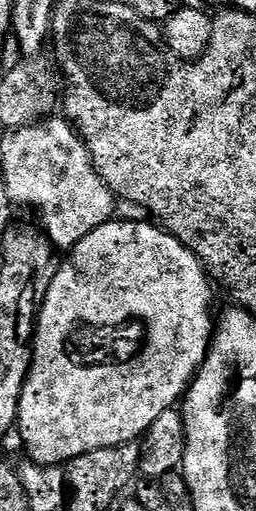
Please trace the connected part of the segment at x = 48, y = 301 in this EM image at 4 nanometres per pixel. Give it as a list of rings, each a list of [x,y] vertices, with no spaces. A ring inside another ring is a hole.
[[[119,219],[97,226],[93,234],[85,234],[85,238],[70,249],[68,256],[71,257],[58,265],[44,302],[37,309],[31,368],[24,382],[17,423],[17,435],[23,439],[32,464],[66,466],[90,451],[119,447],[143,438],[161,414],[182,401],[211,346],[217,323],[216,317],[211,317],[216,289],[199,259],[158,224]],[[132,314],[147,316],[147,324],[151,324],[151,348],[147,348],[147,356],[143,356],[139,364],[95,362],[103,364],[78,368],[69,362],[65,354],[67,328],[98,320],[123,320],[123,316],[130,318]]]

